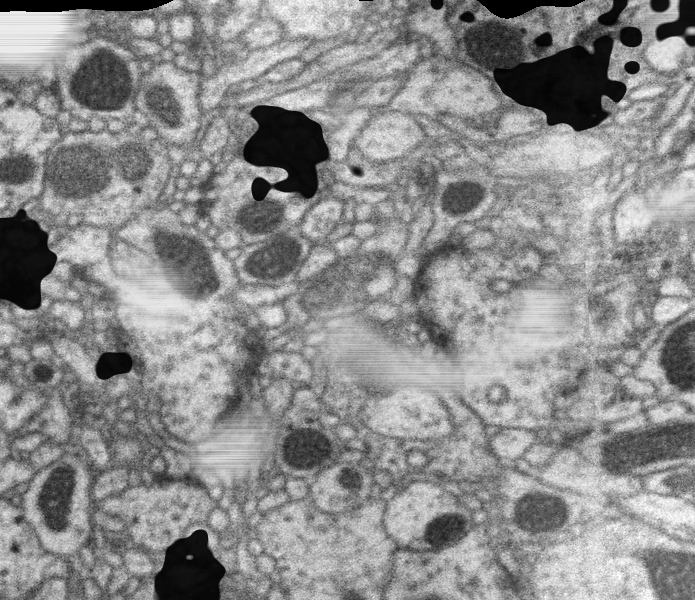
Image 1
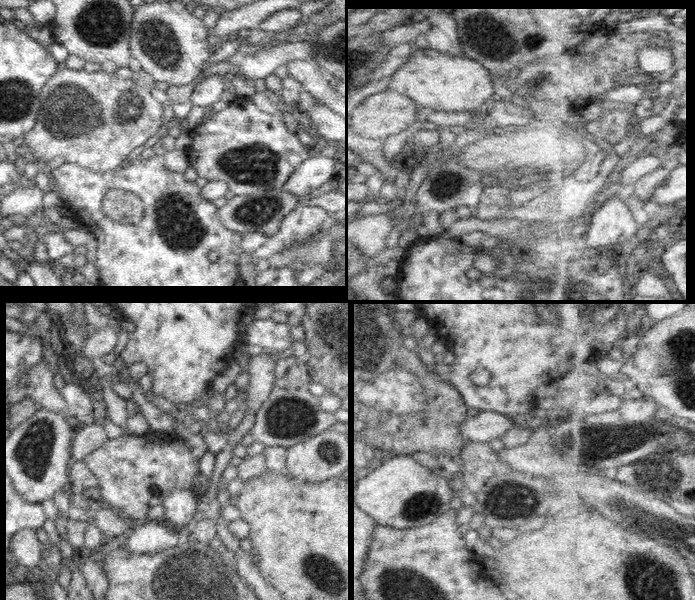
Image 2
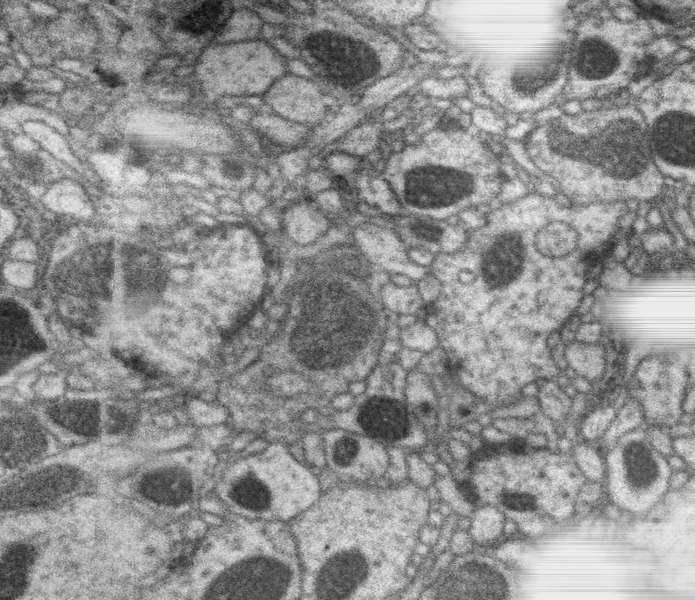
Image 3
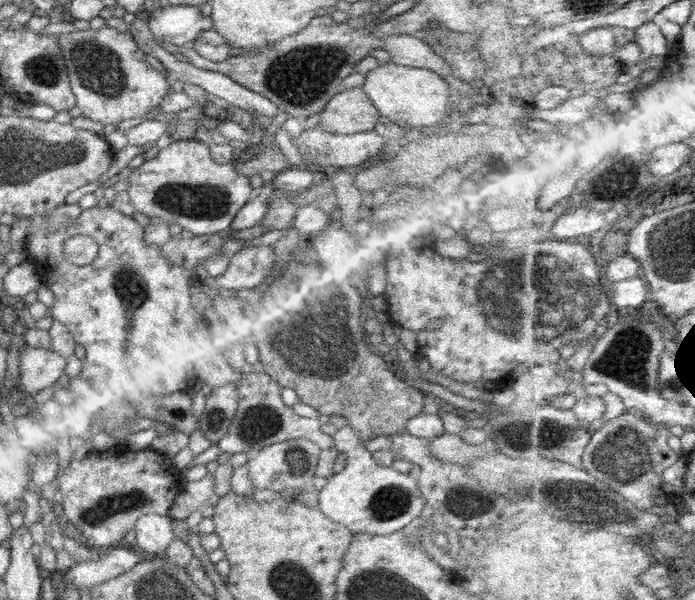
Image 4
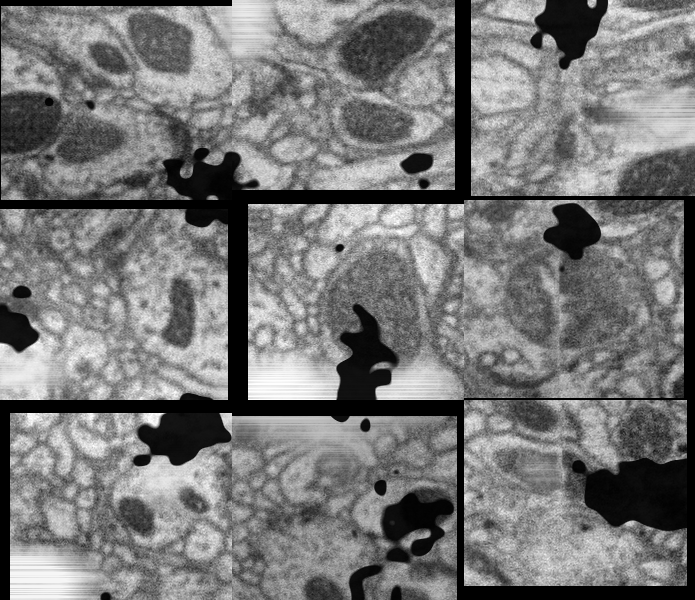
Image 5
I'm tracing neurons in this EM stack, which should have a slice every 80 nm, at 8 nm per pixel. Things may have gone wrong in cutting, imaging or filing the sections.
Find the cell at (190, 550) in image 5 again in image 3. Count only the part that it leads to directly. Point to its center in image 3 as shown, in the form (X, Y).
(488, 523)

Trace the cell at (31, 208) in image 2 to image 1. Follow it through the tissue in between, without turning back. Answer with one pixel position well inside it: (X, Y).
(179, 324)

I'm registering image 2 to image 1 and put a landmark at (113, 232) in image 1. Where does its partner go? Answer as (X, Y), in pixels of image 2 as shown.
(99, 171)

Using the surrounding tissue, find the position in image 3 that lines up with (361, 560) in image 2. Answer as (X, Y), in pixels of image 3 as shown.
(308, 555)

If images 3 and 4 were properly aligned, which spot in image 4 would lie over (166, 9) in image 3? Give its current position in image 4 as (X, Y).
(473, 31)

